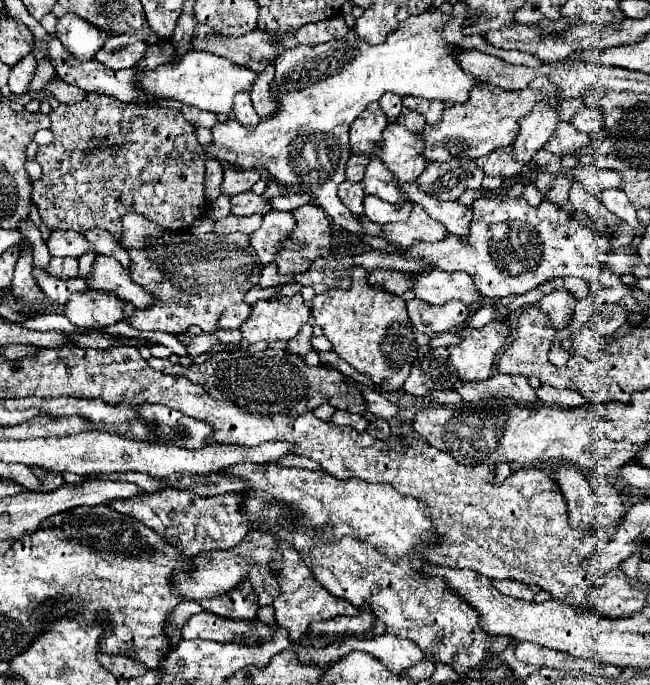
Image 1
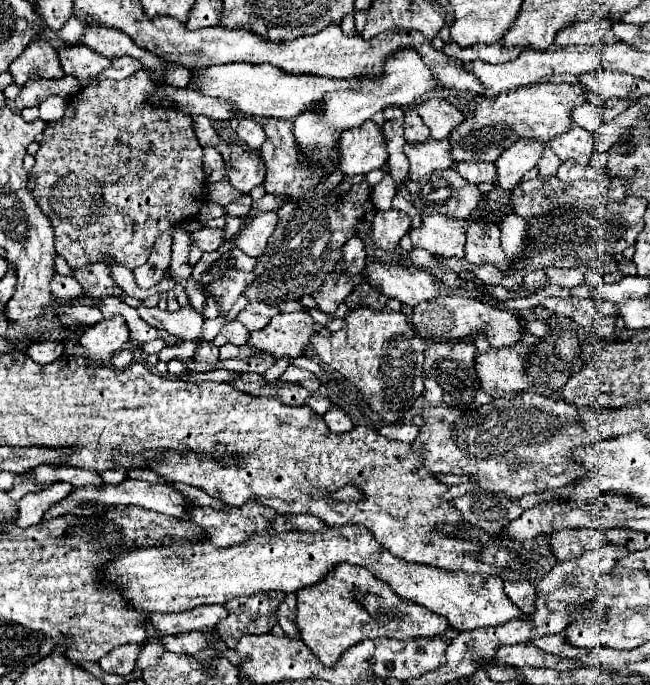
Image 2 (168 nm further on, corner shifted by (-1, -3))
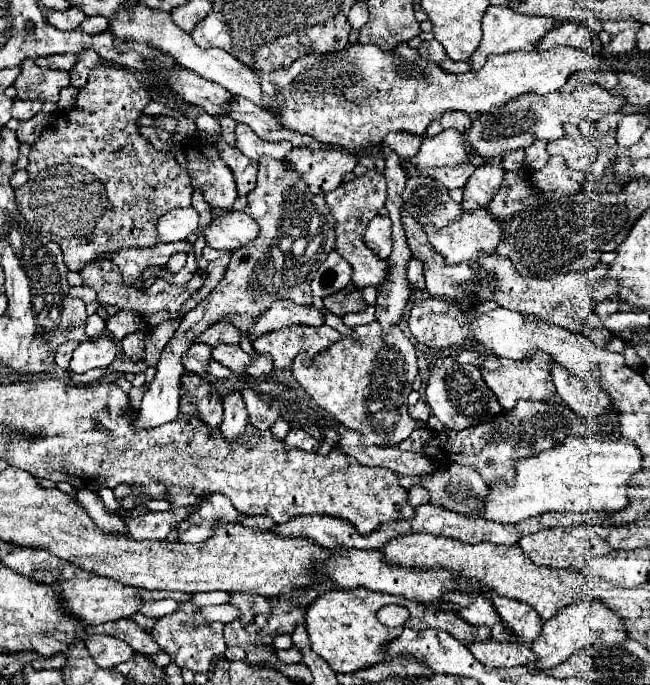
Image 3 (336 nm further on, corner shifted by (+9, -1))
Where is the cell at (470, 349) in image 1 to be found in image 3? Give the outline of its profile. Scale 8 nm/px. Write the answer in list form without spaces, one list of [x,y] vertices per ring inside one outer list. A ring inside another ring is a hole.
[[[532,354],[532,360],[520,362],[520,360],[506,360],[500,358],[500,368],[498,370],[488,370],[480,368],[484,382],[488,388],[494,392],[498,398],[500,406],[506,410],[512,410],[518,400],[548,400],[554,394],[554,384],[552,384],[552,374],[550,374],[550,362],[548,354]]]

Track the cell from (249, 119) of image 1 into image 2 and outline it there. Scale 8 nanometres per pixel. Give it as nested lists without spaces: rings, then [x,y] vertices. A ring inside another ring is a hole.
[[[242,118],[240,120],[240,126],[238,126],[238,136],[252,148],[252,150],[260,150],[264,140],[266,140],[266,134],[262,130],[262,126],[252,120],[252,118]]]

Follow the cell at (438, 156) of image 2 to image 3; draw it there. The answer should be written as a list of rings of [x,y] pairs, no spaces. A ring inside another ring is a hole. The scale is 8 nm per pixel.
[[[442,130],[434,138],[424,138],[416,156],[408,162],[416,166],[416,170],[424,172],[438,166],[458,166],[470,162],[472,150],[466,148],[464,138],[458,130]]]

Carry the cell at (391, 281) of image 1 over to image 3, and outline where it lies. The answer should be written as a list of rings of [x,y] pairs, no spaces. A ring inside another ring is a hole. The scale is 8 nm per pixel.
[[[354,288],[352,292],[340,290],[332,296],[326,296],[324,298],[324,308],[330,310],[332,314],[336,314],[336,316],[344,316],[348,312],[364,312],[368,308],[368,304],[364,302],[362,292]]]

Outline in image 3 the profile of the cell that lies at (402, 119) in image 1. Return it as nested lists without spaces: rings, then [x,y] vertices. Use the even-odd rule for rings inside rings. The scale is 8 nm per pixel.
[[[392,132],[386,136],[384,140],[398,156],[402,158],[410,158],[412,154],[418,152],[422,138],[416,138],[416,134],[404,134],[404,132]]]

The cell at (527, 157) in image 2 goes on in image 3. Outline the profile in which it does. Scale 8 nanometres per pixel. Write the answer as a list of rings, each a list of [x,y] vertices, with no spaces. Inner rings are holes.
[[[484,162],[476,166],[474,174],[470,176],[468,184],[464,186],[464,202],[462,208],[472,212],[476,208],[486,208],[490,198],[500,190],[504,178],[502,162]]]

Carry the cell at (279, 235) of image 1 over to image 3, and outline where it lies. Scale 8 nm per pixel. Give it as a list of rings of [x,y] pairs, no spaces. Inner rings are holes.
[[[232,210],[226,212],[226,216],[222,216],[220,220],[212,222],[202,234],[212,248],[232,252],[250,244],[258,232],[260,226],[256,226],[256,220],[252,216]]]

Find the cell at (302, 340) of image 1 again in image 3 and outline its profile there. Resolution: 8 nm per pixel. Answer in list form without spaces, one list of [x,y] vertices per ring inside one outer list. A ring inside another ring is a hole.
[[[238,390],[222,396],[222,404],[224,418],[220,430],[226,440],[232,442],[234,438],[238,438],[244,432],[244,426],[248,422],[248,410],[246,410],[242,392],[238,392]]]

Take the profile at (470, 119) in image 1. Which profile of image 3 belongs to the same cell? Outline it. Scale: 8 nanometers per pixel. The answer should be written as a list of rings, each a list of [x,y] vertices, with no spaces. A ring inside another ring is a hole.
[[[584,84],[576,88],[572,94],[564,92],[552,92],[552,94],[522,94],[520,98],[514,98],[512,102],[506,102],[500,110],[494,110],[492,114],[480,114],[468,132],[464,132],[468,146],[472,146],[474,156],[480,156],[482,160],[496,160],[504,158],[506,154],[528,148],[536,140],[558,140],[564,134],[564,124],[570,122],[578,126],[582,120],[596,122],[608,112],[616,112],[622,108],[622,98],[612,96],[610,92],[602,90],[598,84]]]

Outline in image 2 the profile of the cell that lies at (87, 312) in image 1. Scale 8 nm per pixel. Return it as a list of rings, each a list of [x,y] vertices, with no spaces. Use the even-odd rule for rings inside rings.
[[[120,316],[98,322],[80,334],[84,354],[94,364],[108,364],[108,360],[116,352],[120,352],[126,342],[128,342],[128,326]]]

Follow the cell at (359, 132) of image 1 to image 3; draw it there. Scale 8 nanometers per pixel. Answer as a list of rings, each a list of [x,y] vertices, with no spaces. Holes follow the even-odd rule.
[[[294,148],[284,162],[300,172],[310,192],[320,194],[336,190],[344,174],[352,172],[360,164],[360,158],[342,148]]]

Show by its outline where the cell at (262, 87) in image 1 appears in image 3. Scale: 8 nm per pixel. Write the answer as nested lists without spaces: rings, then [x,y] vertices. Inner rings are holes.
[[[260,160],[258,184],[252,192],[248,192],[248,206],[244,208],[244,212],[250,214],[260,224],[260,236],[256,240],[252,240],[250,244],[246,244],[244,248],[238,248],[236,252],[232,252],[230,266],[228,266],[224,278],[218,282],[218,286],[210,292],[210,296],[206,300],[202,300],[192,312],[188,312],[182,318],[178,332],[174,334],[174,338],[168,342],[168,346],[164,348],[164,352],[160,356],[154,382],[144,392],[142,406],[140,406],[140,418],[136,422],[136,428],[160,426],[164,422],[172,422],[178,416],[180,376],[182,376],[182,362],[180,360],[182,360],[182,354],[188,350],[188,346],[194,342],[194,334],[198,334],[206,326],[214,324],[222,316],[228,316],[232,320],[236,318],[236,322],[238,322],[236,326],[240,330],[246,330],[248,324],[256,316],[260,316],[274,300],[280,300],[280,298],[292,300],[292,302],[302,304],[302,306],[312,304],[312,290],[310,290],[308,282],[312,282],[312,274],[316,274],[316,270],[324,264],[328,252],[332,252],[334,244],[336,244],[336,240],[334,240],[336,238],[334,218],[332,218],[332,214],[328,214],[324,194],[312,194],[308,190],[308,186],[304,186],[304,180],[300,178],[300,174],[296,174],[296,170],[292,170],[284,160]]]

